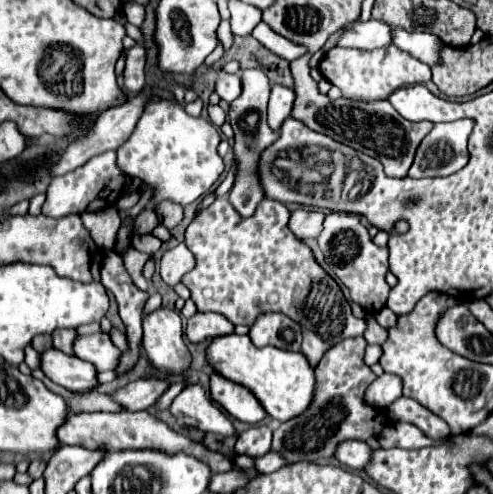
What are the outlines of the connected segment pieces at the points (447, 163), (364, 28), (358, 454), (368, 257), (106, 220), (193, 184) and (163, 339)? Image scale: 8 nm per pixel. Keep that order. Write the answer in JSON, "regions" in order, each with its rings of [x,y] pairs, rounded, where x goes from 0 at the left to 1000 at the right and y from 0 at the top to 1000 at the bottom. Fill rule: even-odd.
{"regions":[[[[957,241],[884,249],[880,261],[852,289],[828,358],[897,358],[937,342],[949,330],[945,294],[957,257]]],[[[751,38],[742,47],[714,47],[710,59],[686,83],[686,95],[718,95],[718,99],[771,99],[795,91],[795,59],[791,51]]],[[[702,893],[694,897],[694,905],[686,905],[682,913],[682,929],[698,941],[706,941],[710,949],[742,949],[755,933],[755,905],[746,897],[734,893]]],[[[665,431],[657,447],[657,468],[653,476],[645,476],[645,496],[669,528],[677,557],[710,585],[714,609],[730,613],[734,626],[746,634],[763,634],[783,617],[791,589],[779,565],[787,553],[787,504],[755,492],[746,464],[718,431]]],[[[223,419],[215,427],[199,431],[174,431],[166,435],[170,460],[183,468],[187,484],[211,504],[211,508],[235,508],[235,480],[243,464],[243,435],[235,419]]],[[[329,200],[296,213],[276,265],[235,310],[239,330],[247,330],[247,342],[260,354],[276,354],[312,379],[312,399],[300,419],[312,419],[312,411],[329,403],[345,403],[373,419],[414,395],[454,346],[450,318],[438,306],[442,289],[446,269],[426,245],[385,237],[357,204]]],[[[325,621],[292,642],[288,702],[308,739],[341,761],[373,757],[389,739],[367,644],[353,626]]]]}

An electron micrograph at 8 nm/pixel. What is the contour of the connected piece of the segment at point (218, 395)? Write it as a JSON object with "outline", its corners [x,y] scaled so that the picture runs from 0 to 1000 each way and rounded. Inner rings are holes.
{"outline":[[[446,759],[426,763],[426,800],[434,812],[442,812],[471,844],[479,844],[491,856],[527,856],[544,844],[535,824],[523,816],[523,808],[507,796],[507,787],[467,775],[462,767],[450,767]]]}

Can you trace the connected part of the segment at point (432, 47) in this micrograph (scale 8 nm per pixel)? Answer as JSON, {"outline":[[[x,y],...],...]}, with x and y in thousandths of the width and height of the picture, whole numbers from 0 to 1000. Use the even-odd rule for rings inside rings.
{"outline":[[[799,59],[799,91],[832,107],[848,123],[880,136],[892,128],[892,99],[901,83],[888,79],[888,71],[872,71],[872,67],[832,67],[815,59]]]}

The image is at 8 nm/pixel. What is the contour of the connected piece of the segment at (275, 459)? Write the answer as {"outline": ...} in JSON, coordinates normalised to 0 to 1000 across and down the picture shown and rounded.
{"outline":[[[540,917],[540,921],[531,921],[531,925],[519,925],[519,929],[515,929],[515,941],[519,941],[519,949],[523,949],[527,957],[552,957],[552,953],[560,953],[564,945],[580,941],[580,933],[576,933],[568,921]]]}

